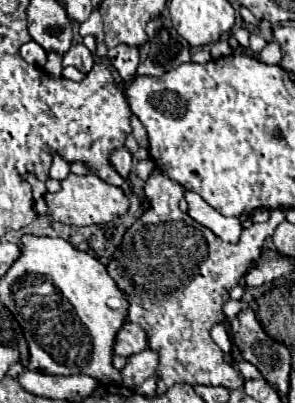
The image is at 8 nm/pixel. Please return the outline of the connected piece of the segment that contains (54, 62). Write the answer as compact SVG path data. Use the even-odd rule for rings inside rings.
M47 52L47 64L45 64L45 70L53 76L53 78L59 78L61 76L61 56L57 52Z

